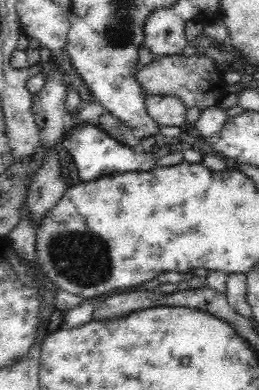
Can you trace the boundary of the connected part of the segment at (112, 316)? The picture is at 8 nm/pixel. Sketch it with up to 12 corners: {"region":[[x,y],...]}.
{"region":[[146,292],[119,293],[95,308],[93,320],[118,320],[152,308]]}

